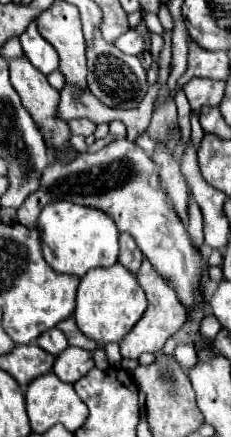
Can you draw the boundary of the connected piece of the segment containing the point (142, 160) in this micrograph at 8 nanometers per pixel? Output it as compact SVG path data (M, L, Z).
M120 138L100 152L78 154L68 164L62 160L54 160L42 172L40 188L30 194L18 208L18 222L36 228L42 208L58 200L106 210L106 214L114 218L118 230L132 234L138 248L152 262L152 266L170 280L188 312L192 310L194 290L202 288L208 282L208 266L200 252L192 246L186 226L166 202L166 192L162 190L158 180L158 166L146 156L140 146L128 142L126 138Z

